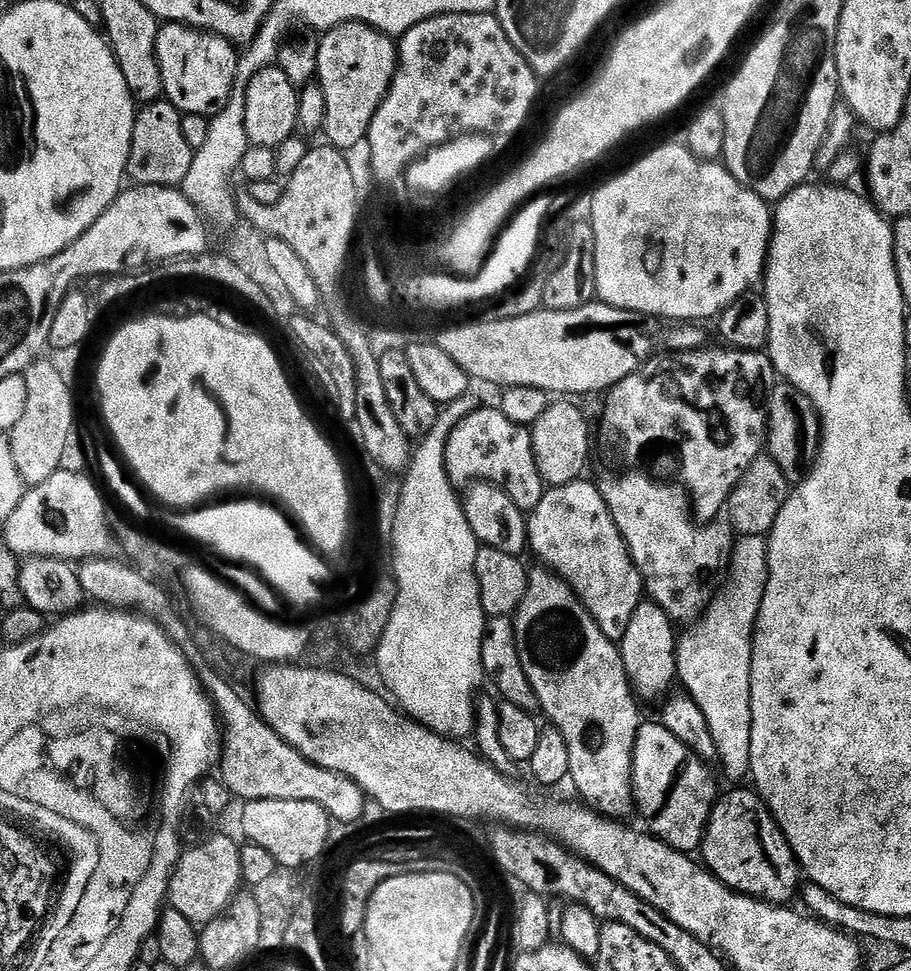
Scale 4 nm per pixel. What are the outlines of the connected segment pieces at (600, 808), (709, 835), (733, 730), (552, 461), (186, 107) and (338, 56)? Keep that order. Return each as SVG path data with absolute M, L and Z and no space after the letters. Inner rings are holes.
M536 566L536 569L533 567L529 571L528 589L516 607L512 625L518 662L522 662L522 670L526 670L526 678L536 695L536 704L552 719L549 721L559 730L562 738L566 738L566 750L570 750L568 780L581 796L577 797L601 816L613 820L623 821L628 818L624 816L633 815L632 751L642 723L641 705L628 682L617 641L602 634L598 622L594 622L568 583L544 566Z
M736 786L733 792L728 792L719 797L717 799L716 804L712 807L712 813L708 818L708 824L705 826L704 830L704 840L701 841L700 847L698 849L699 855L704 855L702 857L702 863L705 868L708 869L709 872L712 873L713 876L717 876L720 881L728 888L732 888L735 892L740 892L743 896L752 896L755 900L764 900L768 904L778 904L781 906L787 905L789 903L788 900L792 895L797 895L798 889L802 884L802 869L800 867L799 862L796 860L796 855L794 854L794 850L790 846L790 842L784 837L784 832L778 826L778 822L772 817L772 812L769 810L768 805L765 804L764 799L760 796L759 792L753 790L751 787L748 788L740 788L744 786Z
M740 536L732 545L723 580L698 619L691 621L685 632L679 633L676 675L683 691L698 702L698 710L702 710L706 726L710 726L710 734L714 734L719 763L724 763L729 778L736 780L732 782L740 782L750 772L752 632L756 628L756 615L762 606L764 584L768 580L767 539L763 536Z
M560 398L549 403L548 409L536 424L531 425L532 445L534 446L534 462L538 462L538 470L545 485L569 484L585 475L584 467L588 464L588 455L594 448L594 432L588 429L588 420L579 408L579 403Z
M165 23L156 39L156 57L164 83L164 96L181 114L211 117L236 85L237 49L231 40L224 40L213 32L201 32L186 24Z
M349 22L340 24L336 28L329 28L319 37L318 66L316 67L316 80L322 94L326 98L326 112L324 114L323 135L328 135L327 143L341 150L357 145L367 137L368 127L378 110L380 103L392 85L396 73L398 59L398 44L393 37L368 24Z

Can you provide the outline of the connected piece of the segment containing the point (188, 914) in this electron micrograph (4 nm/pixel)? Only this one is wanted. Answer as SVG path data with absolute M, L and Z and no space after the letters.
M212 836L181 855L168 882L166 900L191 924L203 926L220 915L241 888L240 844L228 836Z

